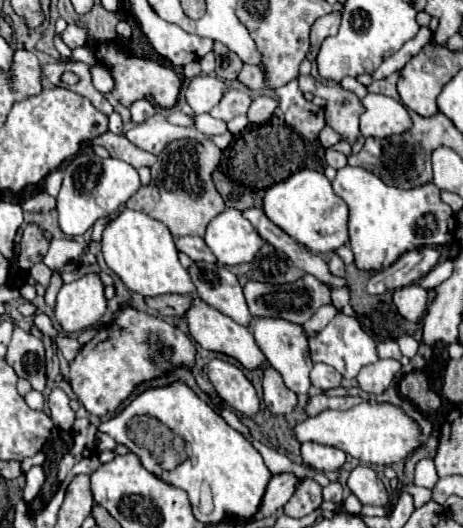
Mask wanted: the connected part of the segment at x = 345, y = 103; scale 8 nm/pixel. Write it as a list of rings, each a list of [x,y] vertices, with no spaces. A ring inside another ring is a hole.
[[[299,76],[298,83],[302,92],[310,92],[326,100],[324,112],[328,126],[332,126],[338,134],[348,138],[350,144],[360,136],[358,122],[360,122],[360,114],[364,112],[364,106],[356,98],[356,94],[344,90],[340,84],[326,86],[312,76]]]

